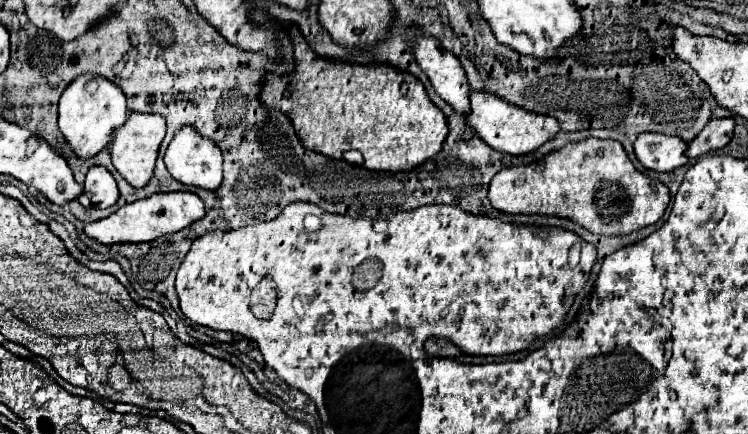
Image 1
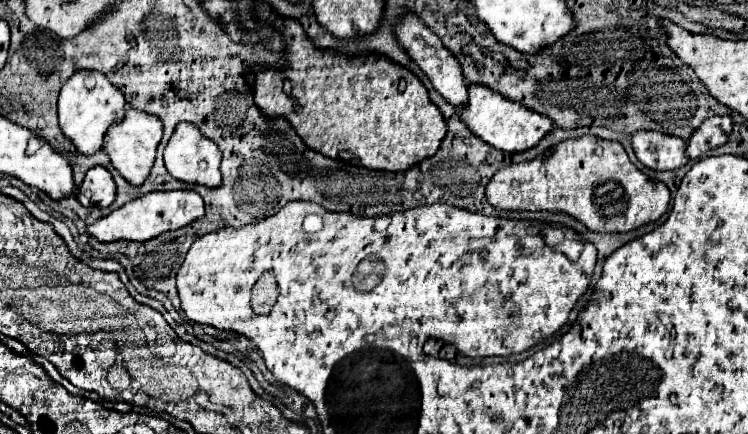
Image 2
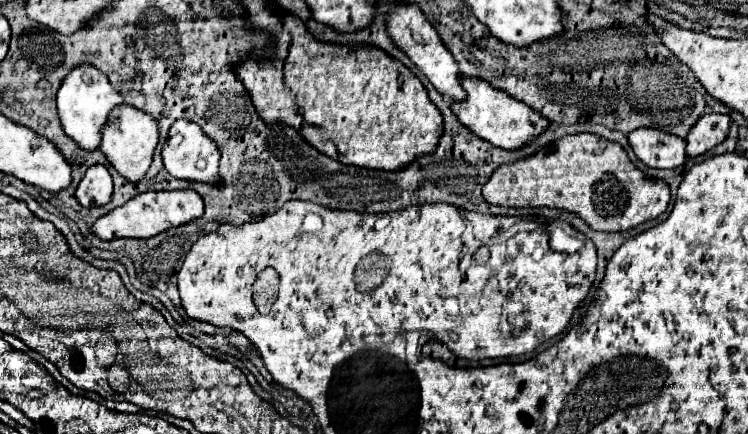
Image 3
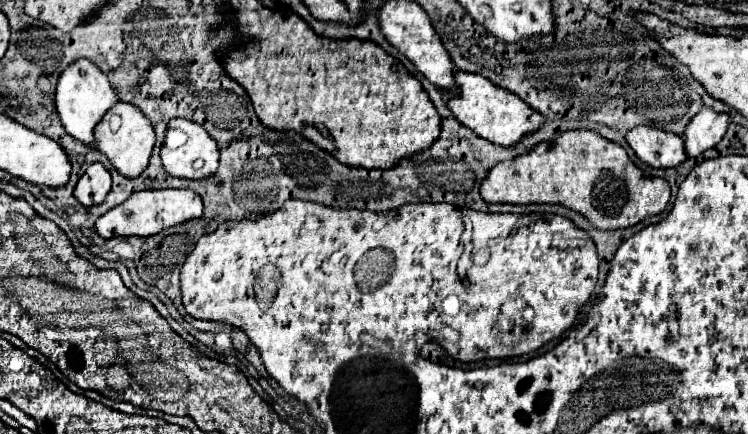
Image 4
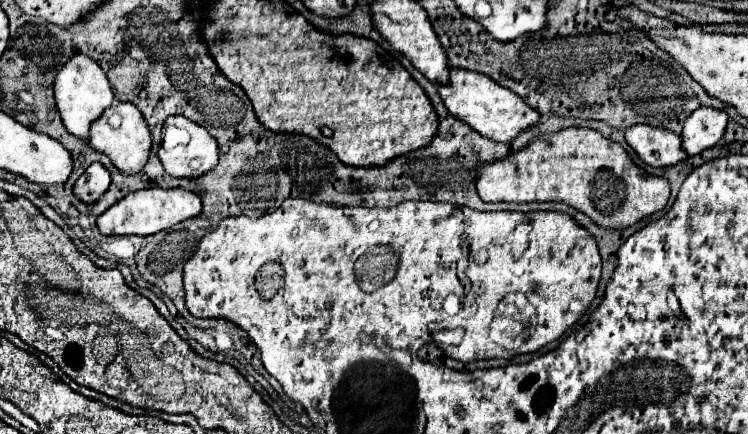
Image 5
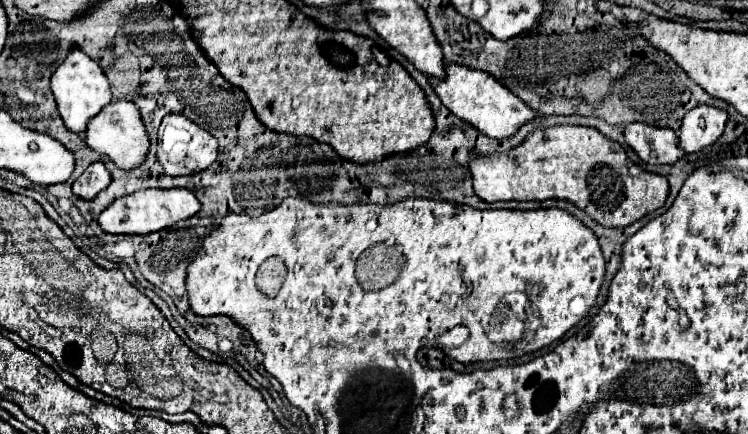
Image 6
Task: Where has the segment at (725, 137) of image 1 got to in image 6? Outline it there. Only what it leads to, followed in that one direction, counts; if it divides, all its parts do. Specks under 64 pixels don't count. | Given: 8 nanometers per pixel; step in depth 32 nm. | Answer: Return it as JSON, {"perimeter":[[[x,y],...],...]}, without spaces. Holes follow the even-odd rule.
{"perimeter":[[[696,106],[686,114],[680,128],[680,148],[688,154],[700,152],[706,146],[714,144],[726,126],[728,114],[726,110],[714,108],[714,106]]]}

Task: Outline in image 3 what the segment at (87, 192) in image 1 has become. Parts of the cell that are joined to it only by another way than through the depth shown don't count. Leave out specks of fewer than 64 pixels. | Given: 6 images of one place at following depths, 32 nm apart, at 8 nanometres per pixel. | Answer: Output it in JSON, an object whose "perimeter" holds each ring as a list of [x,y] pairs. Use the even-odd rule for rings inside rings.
{"perimeter":[[[92,166],[88,168],[86,176],[82,178],[82,182],[76,188],[76,198],[82,206],[104,206],[110,202],[112,198],[112,176],[106,170],[106,166]]]}

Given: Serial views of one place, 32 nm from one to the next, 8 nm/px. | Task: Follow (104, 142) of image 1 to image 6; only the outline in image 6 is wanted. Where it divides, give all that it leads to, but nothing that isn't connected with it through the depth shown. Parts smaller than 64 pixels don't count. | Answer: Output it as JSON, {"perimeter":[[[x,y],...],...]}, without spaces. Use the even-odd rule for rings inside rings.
{"perimeter":[[[72,50],[68,54],[68,58],[64,60],[62,66],[58,66],[58,70],[52,76],[52,92],[58,104],[58,112],[66,124],[66,128],[74,134],[84,134],[88,120],[98,114],[106,104],[112,102],[112,92],[108,86],[108,80],[102,72],[102,68],[84,52],[80,50]]]}

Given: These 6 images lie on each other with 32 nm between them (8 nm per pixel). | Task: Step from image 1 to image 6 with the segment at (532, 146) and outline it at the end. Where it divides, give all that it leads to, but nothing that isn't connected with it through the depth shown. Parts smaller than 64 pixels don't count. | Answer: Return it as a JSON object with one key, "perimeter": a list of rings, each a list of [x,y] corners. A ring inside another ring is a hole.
{"perimeter":[[[446,64],[446,78],[444,80],[432,78],[432,84],[436,88],[436,94],[444,102],[444,106],[454,116],[468,122],[488,138],[496,138],[496,140],[510,138],[518,132],[520,126],[524,126],[526,122],[532,122],[538,116],[538,112],[528,108],[516,94],[512,94],[502,84],[498,84],[498,80],[484,76],[484,72],[476,72],[456,64]]]}

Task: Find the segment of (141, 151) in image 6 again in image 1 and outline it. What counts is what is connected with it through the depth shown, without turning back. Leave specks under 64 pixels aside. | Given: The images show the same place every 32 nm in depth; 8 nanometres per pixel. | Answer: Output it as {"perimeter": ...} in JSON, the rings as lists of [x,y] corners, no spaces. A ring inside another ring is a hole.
{"perimeter":[[[132,112],[124,124],[124,128],[120,128],[120,132],[116,132],[116,140],[112,140],[112,162],[114,168],[120,172],[120,176],[134,188],[144,188],[150,178],[154,176],[154,166],[156,166],[156,158],[158,158],[158,150],[160,144],[166,136],[166,120],[160,114],[138,114]]]}

